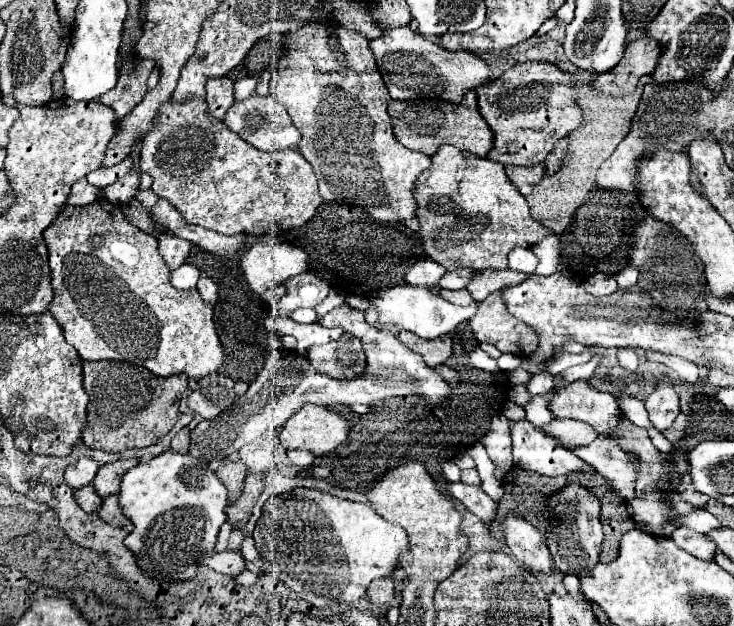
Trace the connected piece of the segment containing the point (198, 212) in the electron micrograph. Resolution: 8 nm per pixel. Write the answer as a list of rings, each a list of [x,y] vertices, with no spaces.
[[[202,98],[186,100],[186,104],[176,104],[170,100],[160,108],[156,126],[140,144],[140,168],[152,176],[152,190],[166,198],[188,224],[198,224],[226,236],[278,236],[304,226],[322,204],[314,170],[298,150],[258,152],[258,148],[246,144],[238,134],[230,132],[222,120],[214,120]]]

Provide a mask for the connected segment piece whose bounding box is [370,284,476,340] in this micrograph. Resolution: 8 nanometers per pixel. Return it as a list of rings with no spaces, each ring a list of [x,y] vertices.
[[[404,284],[404,286],[394,286],[394,288],[388,288],[388,290],[382,290],[378,292],[370,304],[374,304],[380,312],[380,322],[384,324],[392,324],[400,330],[408,330],[408,332],[414,332],[416,336],[424,338],[424,340],[434,340],[442,334],[448,334],[450,330],[454,330],[460,322],[468,320],[476,306],[470,306],[470,308],[462,308],[462,306],[456,306],[456,304],[450,304],[448,300],[440,298],[436,292],[428,290],[428,288],[418,288],[418,286],[410,286],[410,284]]]

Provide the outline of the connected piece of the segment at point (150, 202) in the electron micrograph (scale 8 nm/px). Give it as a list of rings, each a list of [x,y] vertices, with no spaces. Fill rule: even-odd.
[[[139,189],[136,194],[136,200],[138,200],[146,210],[150,210],[156,204],[158,196],[151,189]]]

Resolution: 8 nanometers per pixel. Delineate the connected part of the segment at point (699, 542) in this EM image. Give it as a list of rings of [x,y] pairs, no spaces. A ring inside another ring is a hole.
[[[676,528],[670,536],[682,550],[690,552],[692,556],[700,560],[712,560],[714,558],[714,542],[710,542],[706,536],[690,530],[690,528]]]

